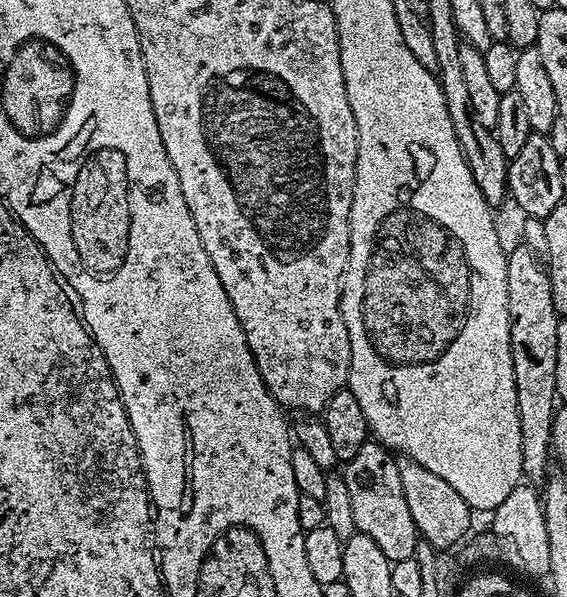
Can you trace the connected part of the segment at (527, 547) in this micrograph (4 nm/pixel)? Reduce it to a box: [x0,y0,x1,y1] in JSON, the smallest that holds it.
[490,483,550,578]

